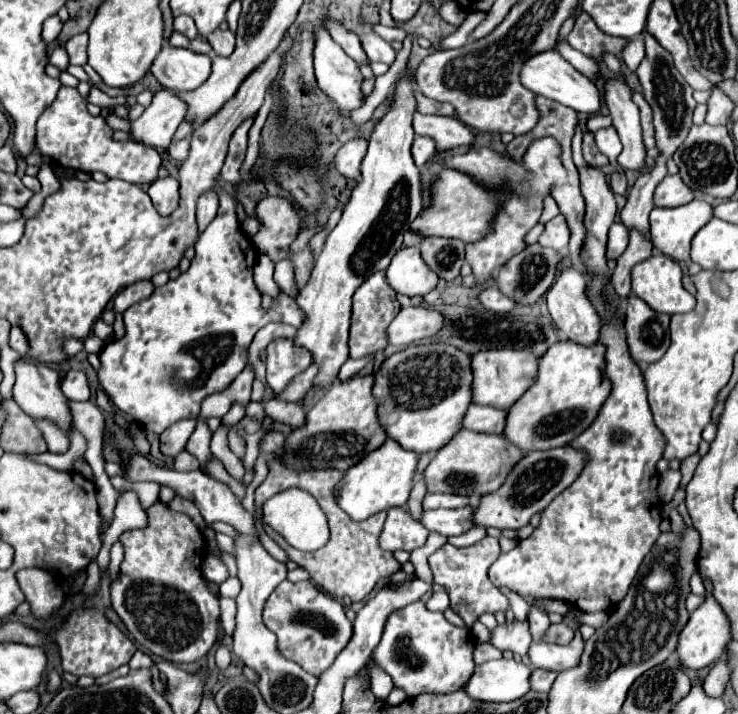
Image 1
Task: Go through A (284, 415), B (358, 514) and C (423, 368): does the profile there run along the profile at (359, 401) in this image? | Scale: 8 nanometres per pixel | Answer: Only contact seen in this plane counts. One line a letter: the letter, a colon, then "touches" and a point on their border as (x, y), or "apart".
A: touches (303, 420)
B: touches (366, 455)
C: touches (375, 406)

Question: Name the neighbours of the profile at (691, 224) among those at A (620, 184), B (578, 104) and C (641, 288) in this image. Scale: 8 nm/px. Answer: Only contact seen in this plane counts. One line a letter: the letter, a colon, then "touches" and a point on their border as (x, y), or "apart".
A: apart
B: apart
C: touches (670, 257)

